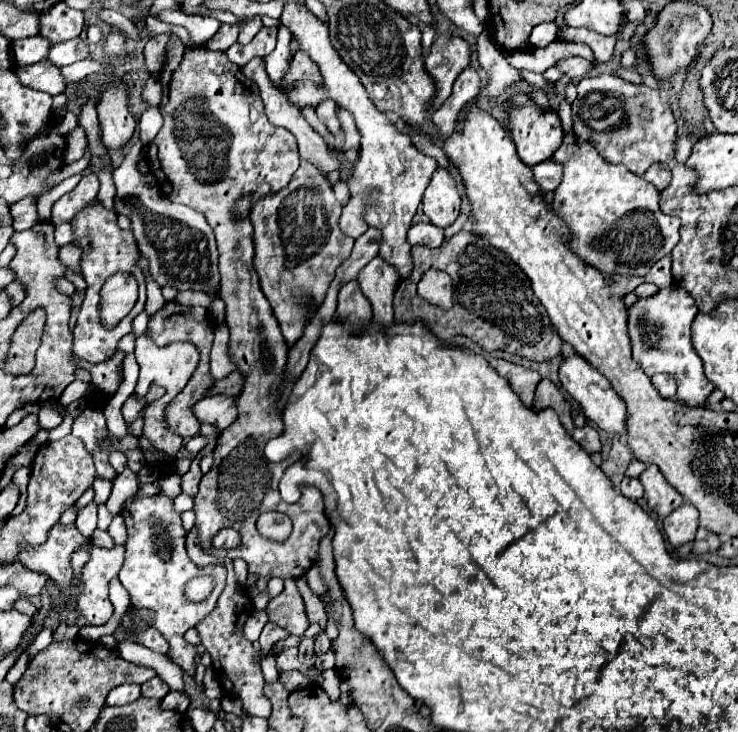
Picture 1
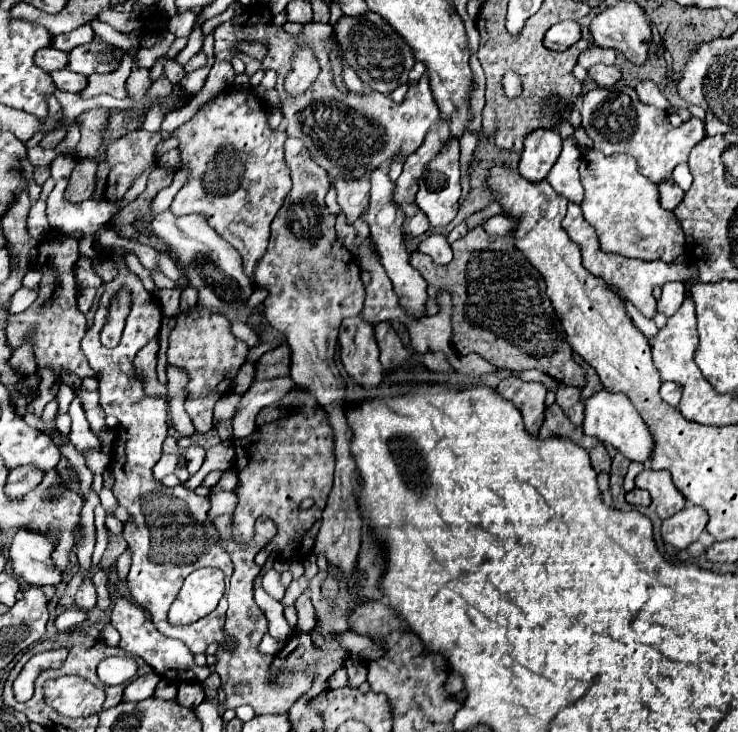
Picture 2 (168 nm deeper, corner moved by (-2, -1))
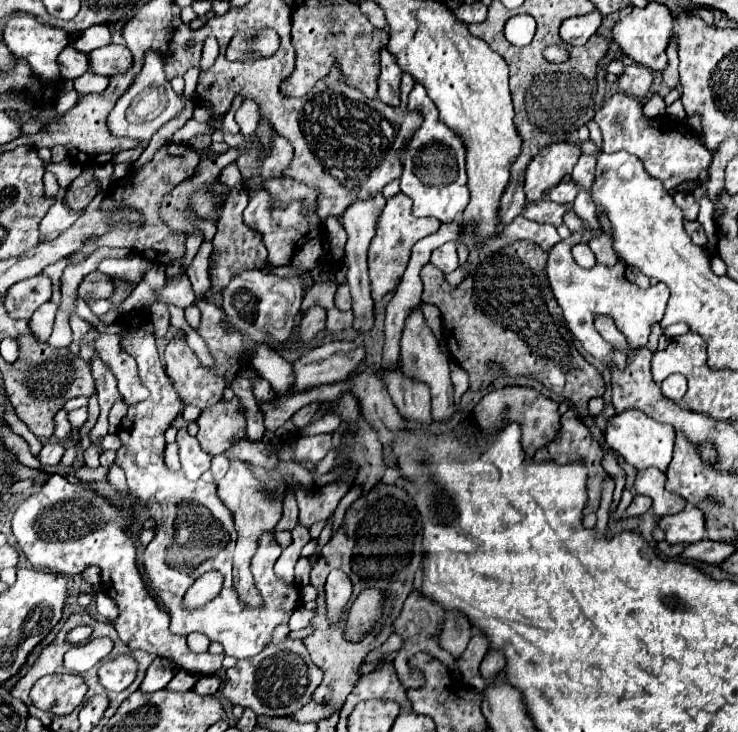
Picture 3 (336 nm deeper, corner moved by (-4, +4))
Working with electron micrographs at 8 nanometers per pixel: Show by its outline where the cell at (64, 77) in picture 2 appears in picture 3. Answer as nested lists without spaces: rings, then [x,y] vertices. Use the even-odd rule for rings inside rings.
[[[85,72],[79,78],[75,78],[75,90],[79,94],[91,94],[91,92],[103,92],[107,88],[107,76],[99,76],[93,72]]]

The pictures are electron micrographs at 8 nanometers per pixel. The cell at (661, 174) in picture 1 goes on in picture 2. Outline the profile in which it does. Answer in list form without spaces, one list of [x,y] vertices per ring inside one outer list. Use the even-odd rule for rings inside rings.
[[[665,181],[663,185],[659,185],[659,195],[661,195],[661,205],[663,205],[663,209],[673,211],[673,209],[683,201],[685,191],[679,189],[673,181]]]

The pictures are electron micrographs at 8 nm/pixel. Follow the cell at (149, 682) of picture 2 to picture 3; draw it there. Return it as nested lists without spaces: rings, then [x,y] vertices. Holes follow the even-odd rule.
[[[155,658],[153,664],[147,668],[145,678],[143,678],[139,690],[141,692],[163,690],[167,686],[167,682],[175,676],[175,672],[177,672],[175,664],[171,664],[169,660],[163,660],[163,658]]]

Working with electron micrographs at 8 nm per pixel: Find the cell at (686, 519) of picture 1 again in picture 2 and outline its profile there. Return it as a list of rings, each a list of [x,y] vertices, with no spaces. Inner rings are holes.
[[[687,505],[679,513],[663,521],[661,537],[665,539],[665,543],[673,545],[675,549],[687,549],[691,543],[697,541],[707,521],[709,521],[709,515],[703,507]]]

